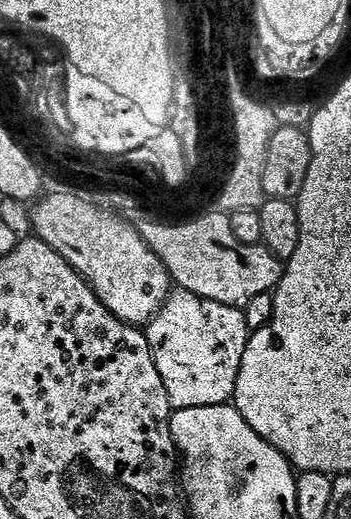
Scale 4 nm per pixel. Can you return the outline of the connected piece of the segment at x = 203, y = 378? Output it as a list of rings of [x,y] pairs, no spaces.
[[[182,289],[168,294],[162,309],[146,324],[145,334],[163,382],[163,393],[172,408],[232,402],[241,357],[249,338],[249,326],[243,314],[240,308],[202,299]]]

